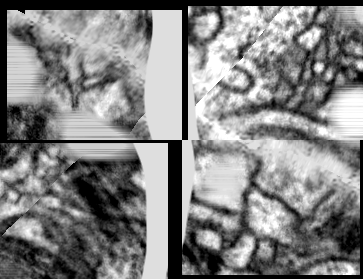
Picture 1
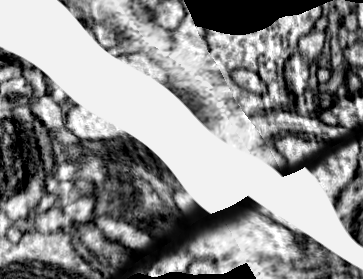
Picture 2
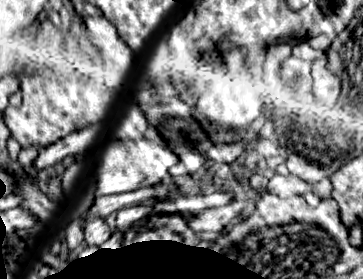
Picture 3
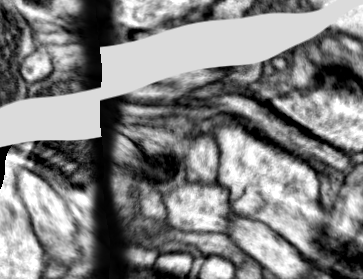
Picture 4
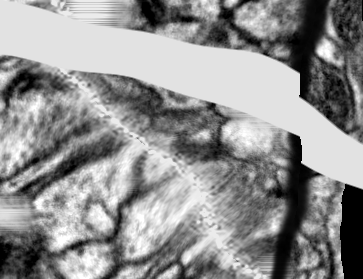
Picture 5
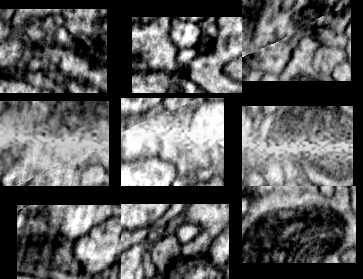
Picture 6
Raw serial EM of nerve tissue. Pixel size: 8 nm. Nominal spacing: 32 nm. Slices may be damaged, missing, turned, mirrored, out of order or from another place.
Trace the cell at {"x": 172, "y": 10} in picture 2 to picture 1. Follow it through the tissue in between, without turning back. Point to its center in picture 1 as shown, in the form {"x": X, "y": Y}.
{"x": 203, "y": 26}

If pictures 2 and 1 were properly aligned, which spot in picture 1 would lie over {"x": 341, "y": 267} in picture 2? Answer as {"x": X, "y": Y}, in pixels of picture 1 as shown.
{"x": 337, "y": 253}

